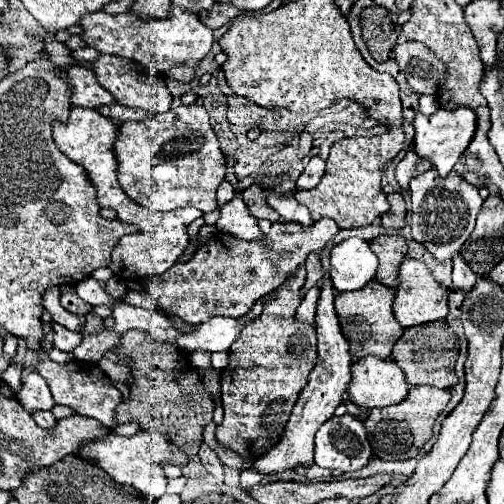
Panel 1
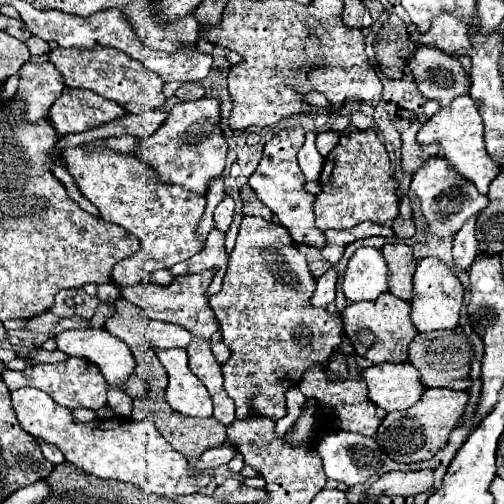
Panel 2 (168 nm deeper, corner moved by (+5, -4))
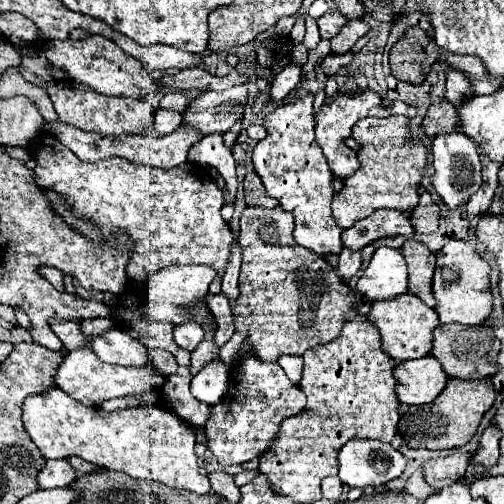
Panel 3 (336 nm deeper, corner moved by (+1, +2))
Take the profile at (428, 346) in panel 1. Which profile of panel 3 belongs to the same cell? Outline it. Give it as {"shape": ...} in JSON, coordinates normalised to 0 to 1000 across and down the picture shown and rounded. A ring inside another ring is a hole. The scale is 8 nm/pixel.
{"shape":[[[873,643],[861,651],[861,675],[857,675],[857,706],[873,714],[881,726],[881,738],[893,750],[913,754],[956,754],[976,746],[988,734],[984,706],[992,694],[992,679],[976,671],[952,671],[952,683],[937,683],[948,675],[948,659],[937,659],[940,647],[921,643]],[[944,671],[944,675],[940,675]]]}

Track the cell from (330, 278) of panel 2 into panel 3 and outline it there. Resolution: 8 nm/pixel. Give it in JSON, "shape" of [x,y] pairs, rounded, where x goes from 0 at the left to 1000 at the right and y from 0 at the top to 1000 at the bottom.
{"shape":[[[679,492],[675,516],[671,516],[671,532],[667,532],[671,552],[687,560],[694,548],[702,548],[702,544],[714,536],[714,528],[718,528],[718,508],[714,508],[714,500],[698,500],[698,496]]]}

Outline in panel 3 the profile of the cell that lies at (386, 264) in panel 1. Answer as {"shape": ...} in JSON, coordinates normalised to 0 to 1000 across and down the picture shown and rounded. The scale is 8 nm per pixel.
{"shape":[[[806,476],[794,492],[806,528],[810,528],[810,579],[829,587],[841,603],[861,611],[857,591],[857,536],[861,536],[861,504],[825,476]]]}

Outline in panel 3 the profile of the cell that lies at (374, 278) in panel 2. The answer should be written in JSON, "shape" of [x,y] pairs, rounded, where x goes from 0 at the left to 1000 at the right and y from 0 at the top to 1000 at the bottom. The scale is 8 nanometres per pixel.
{"shape":[[[754,488],[722,532],[722,544],[710,552],[706,571],[730,595],[758,595],[806,579],[806,563],[810,536],[798,504],[782,492]]]}

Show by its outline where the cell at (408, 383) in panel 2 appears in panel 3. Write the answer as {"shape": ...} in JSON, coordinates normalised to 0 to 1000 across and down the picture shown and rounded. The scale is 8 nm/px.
{"shape":[[[857,706],[806,714],[782,726],[786,786],[798,802],[849,802],[881,774],[889,746],[881,742],[873,718]]]}

